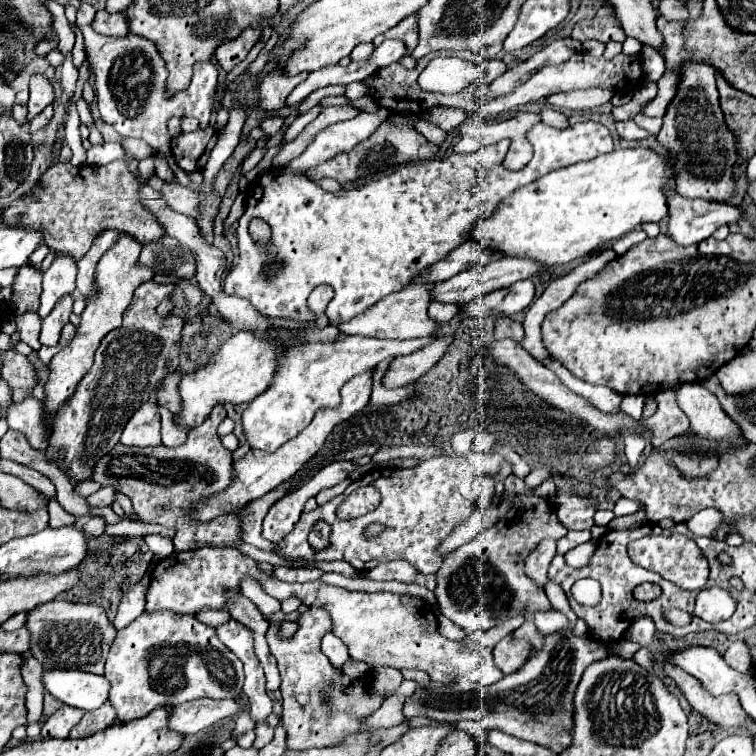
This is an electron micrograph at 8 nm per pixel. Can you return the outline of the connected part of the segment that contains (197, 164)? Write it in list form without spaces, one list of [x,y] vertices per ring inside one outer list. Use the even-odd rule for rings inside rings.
[[[209,126],[189,134],[179,134],[171,140],[171,154],[185,172],[197,172],[207,164],[209,152],[217,144],[219,130]]]

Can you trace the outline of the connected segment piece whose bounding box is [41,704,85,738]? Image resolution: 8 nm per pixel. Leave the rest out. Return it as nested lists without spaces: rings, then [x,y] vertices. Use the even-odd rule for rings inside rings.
[[[65,704],[43,724],[41,736],[43,738],[67,738],[71,728],[83,718],[81,708],[67,708]]]

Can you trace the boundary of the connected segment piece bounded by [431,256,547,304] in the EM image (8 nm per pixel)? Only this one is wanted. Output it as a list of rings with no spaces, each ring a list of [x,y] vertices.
[[[501,256],[497,260],[487,262],[485,266],[473,266],[453,278],[449,278],[447,282],[435,284],[433,288],[433,300],[437,302],[457,302],[457,304],[467,304],[479,296],[485,296],[491,290],[499,290],[499,288],[507,288],[511,284],[515,284],[517,280],[525,280],[531,276],[537,276],[541,272],[545,272],[547,268],[543,268],[543,264],[535,264],[535,260],[523,260],[523,256]]]

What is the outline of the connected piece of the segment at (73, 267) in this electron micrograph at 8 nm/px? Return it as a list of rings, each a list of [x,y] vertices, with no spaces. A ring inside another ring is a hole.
[[[57,256],[51,264],[51,268],[43,276],[43,294],[41,294],[41,308],[39,316],[47,316],[55,302],[71,294],[75,290],[75,276],[77,276],[77,262],[71,260],[71,256]]]

